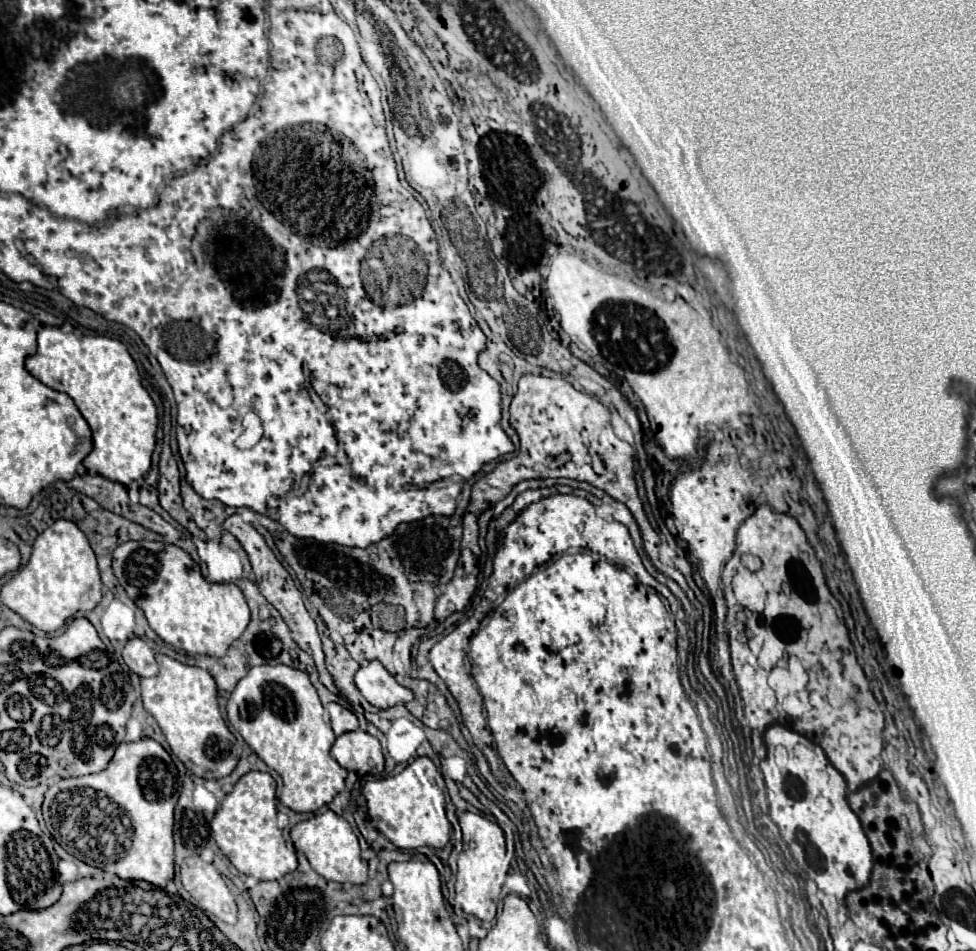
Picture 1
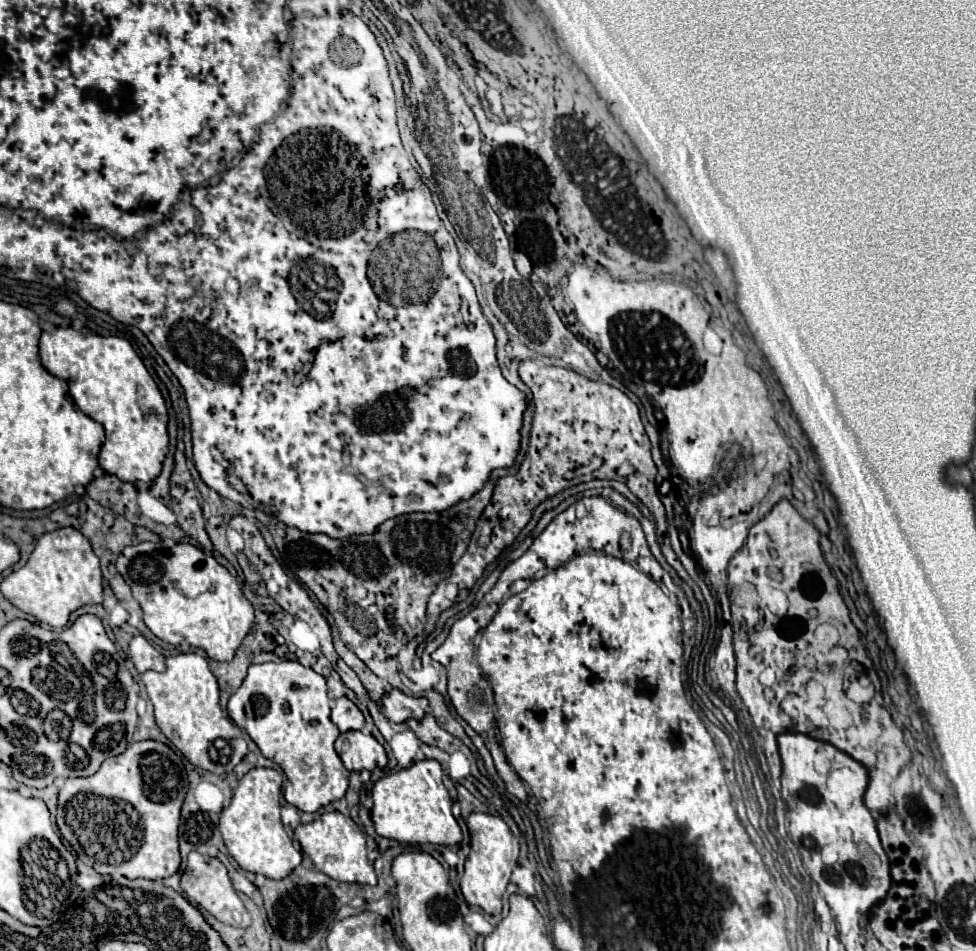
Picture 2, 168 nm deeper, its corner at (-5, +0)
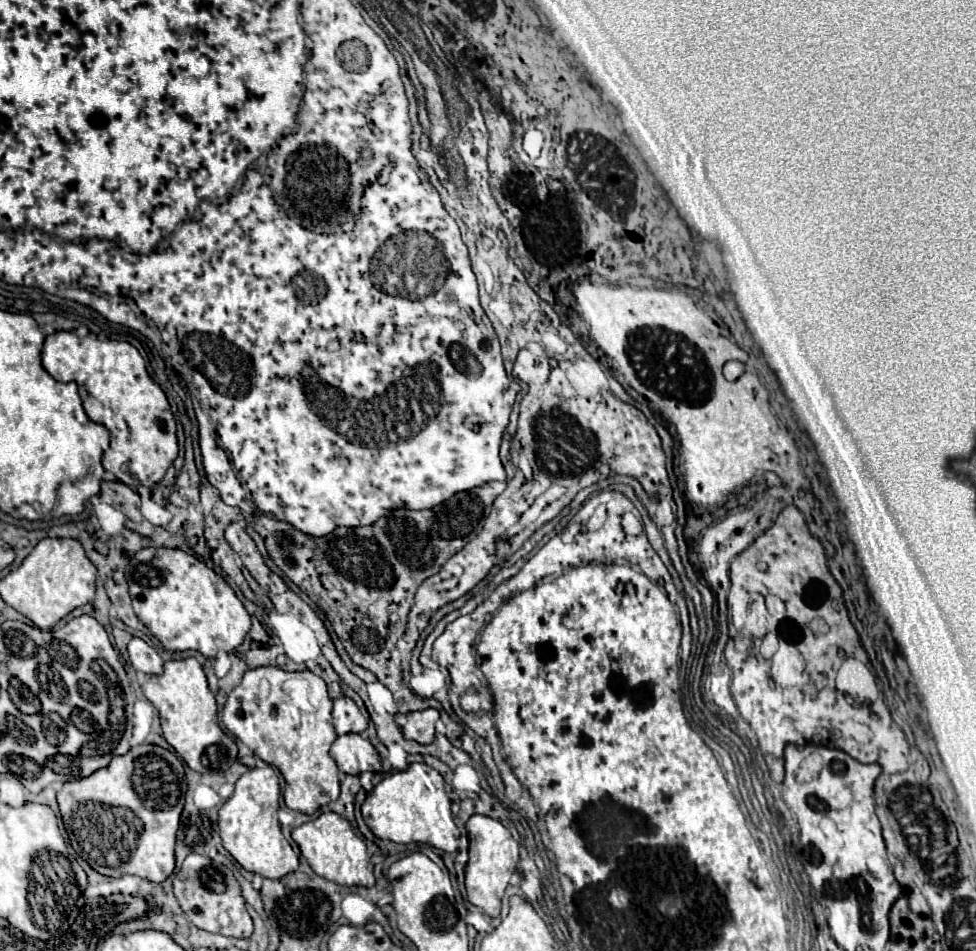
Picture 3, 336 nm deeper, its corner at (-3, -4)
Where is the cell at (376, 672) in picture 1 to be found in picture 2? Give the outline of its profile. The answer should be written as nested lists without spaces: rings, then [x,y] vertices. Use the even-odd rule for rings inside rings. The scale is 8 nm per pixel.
[[[397,688],[385,692],[383,698],[381,698],[383,716],[387,720],[391,720],[391,722],[397,722],[397,724],[405,722],[407,718],[421,720],[425,710],[427,710],[427,700],[425,698],[407,696],[401,690],[397,690]]]

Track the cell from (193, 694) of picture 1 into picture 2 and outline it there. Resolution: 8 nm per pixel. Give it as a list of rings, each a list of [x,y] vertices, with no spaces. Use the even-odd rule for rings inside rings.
[[[177,654],[165,660],[165,672],[143,672],[141,680],[147,688],[147,694],[155,706],[155,720],[161,732],[181,750],[181,754],[197,768],[203,768],[213,774],[231,772],[247,754],[247,744],[243,740],[243,732],[223,714],[219,706],[219,686],[213,672],[207,666],[207,660],[197,654]]]

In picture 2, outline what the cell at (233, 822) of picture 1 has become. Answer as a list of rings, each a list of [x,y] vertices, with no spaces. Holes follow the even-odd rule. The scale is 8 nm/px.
[[[253,768],[249,770],[241,780],[239,786],[233,792],[231,804],[220,814],[218,829],[225,840],[225,846],[229,850],[229,854],[237,860],[237,864],[247,870],[247,872],[255,872],[255,874],[263,874],[271,880],[281,880],[285,876],[289,876],[299,864],[301,864],[301,852],[297,852],[293,848],[291,838],[287,836],[287,832],[283,830],[281,818],[279,818],[279,808],[281,808],[281,782],[283,776],[273,770],[273,768]]]

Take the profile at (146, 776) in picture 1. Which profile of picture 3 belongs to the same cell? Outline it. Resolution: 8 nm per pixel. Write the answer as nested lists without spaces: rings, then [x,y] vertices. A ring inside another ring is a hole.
[[[151,744],[133,746],[125,756],[115,756],[107,768],[97,770],[95,774],[91,774],[91,776],[87,776],[87,778],[81,778],[81,780],[63,784],[61,792],[57,794],[57,802],[59,802],[59,812],[61,812],[61,818],[63,818],[67,836],[69,836],[69,840],[71,840],[71,846],[73,846],[75,852],[77,852],[93,870],[97,870],[99,874],[113,876],[113,878],[119,878],[119,876],[123,876],[123,874],[135,874],[135,876],[147,878],[147,880],[151,880],[151,882],[163,882],[163,880],[167,880],[167,878],[171,876],[171,872],[175,869],[174,850],[177,831],[179,829],[179,816],[181,816],[183,802],[185,802],[185,770],[183,770],[183,762],[181,762],[173,752],[169,752],[169,750],[165,750],[165,748],[159,748],[159,746],[151,746]]]

